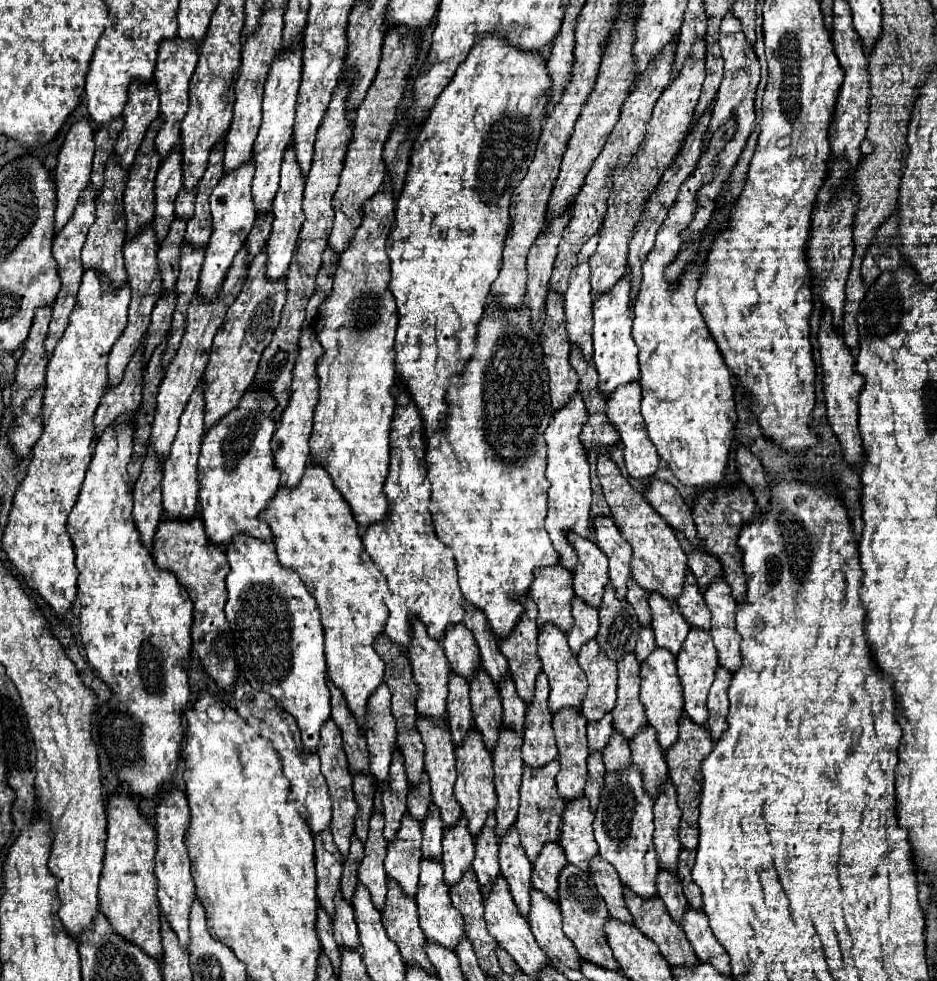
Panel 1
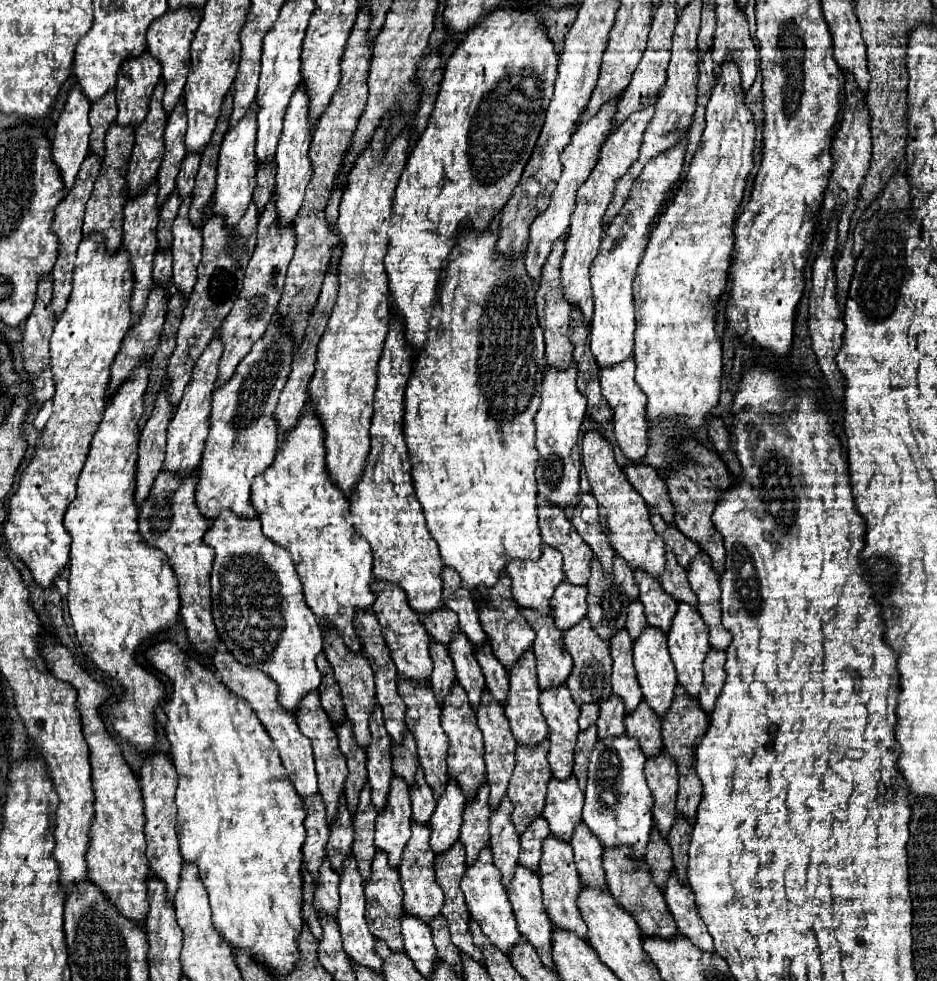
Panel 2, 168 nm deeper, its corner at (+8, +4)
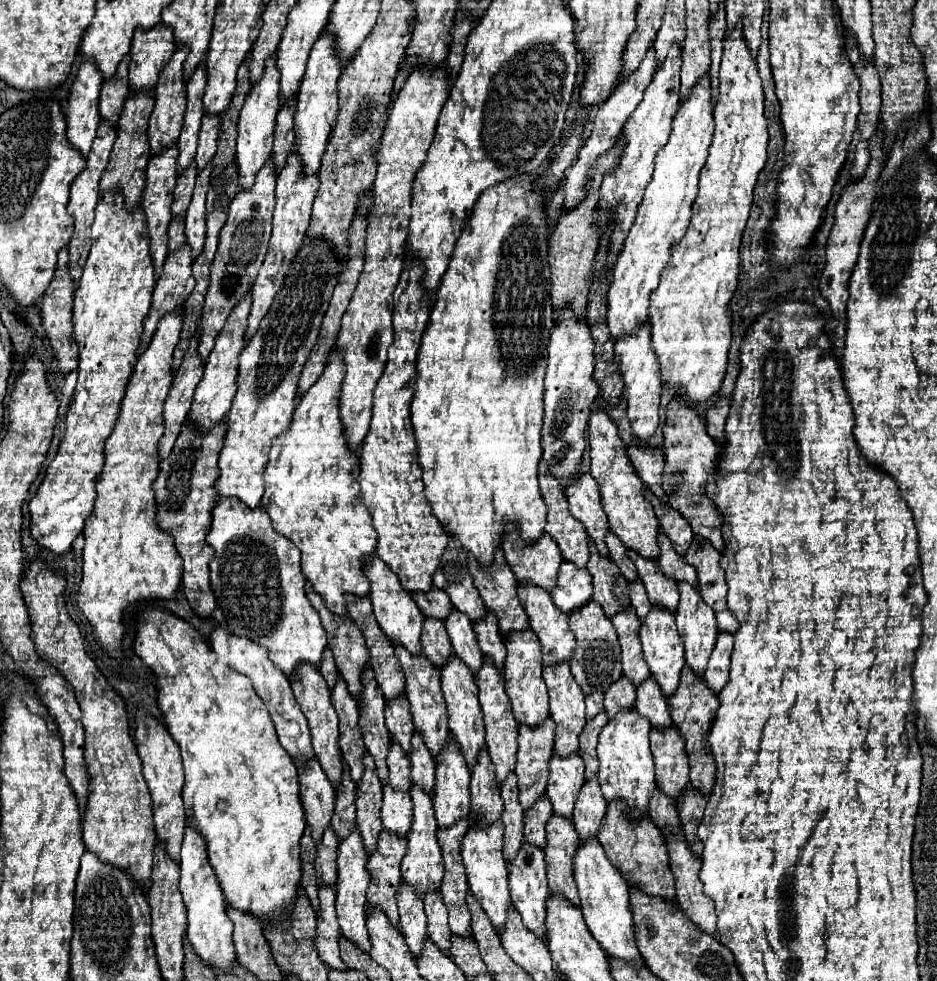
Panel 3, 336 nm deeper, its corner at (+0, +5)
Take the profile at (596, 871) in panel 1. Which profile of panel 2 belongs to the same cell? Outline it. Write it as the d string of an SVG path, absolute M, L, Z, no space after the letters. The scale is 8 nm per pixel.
M579 824L575 828L571 846L575 852L575 866L577 866L581 882L591 888L607 890L605 870L603 870L603 848L585 824Z

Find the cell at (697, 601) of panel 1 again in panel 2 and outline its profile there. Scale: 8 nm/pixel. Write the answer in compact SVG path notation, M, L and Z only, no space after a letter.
M667 552L667 566L665 566L665 574L661 576L661 586L677 602L687 602L689 606L697 608L697 596L687 580L687 570L679 566L677 558L671 552Z

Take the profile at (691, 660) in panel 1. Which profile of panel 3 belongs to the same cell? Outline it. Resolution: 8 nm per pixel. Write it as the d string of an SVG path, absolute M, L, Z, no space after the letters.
M679 583L679 605L675 619L679 635L685 643L687 665L697 675L703 675L719 629L711 607L703 603L699 591L689 583Z

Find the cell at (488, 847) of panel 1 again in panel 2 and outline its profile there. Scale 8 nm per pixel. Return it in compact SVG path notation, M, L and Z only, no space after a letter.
M483 784L475 796L475 800L471 800L471 804L467 802L465 812L463 812L463 826L461 826L461 838L459 842L465 846L467 852L467 864L475 864L479 852L483 848L489 846L489 788L487 784Z

